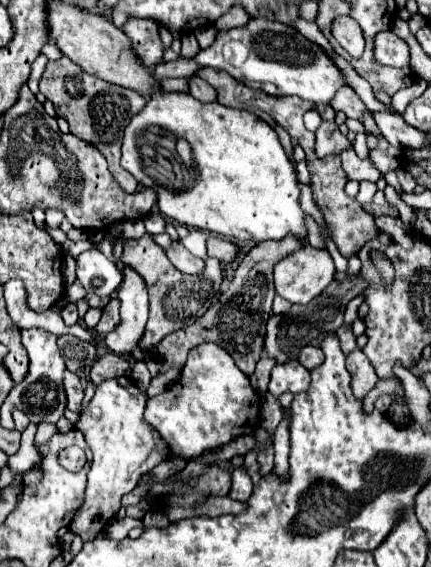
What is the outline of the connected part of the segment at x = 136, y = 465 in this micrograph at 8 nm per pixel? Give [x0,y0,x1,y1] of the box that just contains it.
[69,380,171,542]

